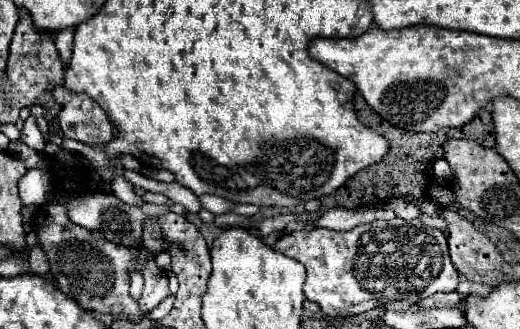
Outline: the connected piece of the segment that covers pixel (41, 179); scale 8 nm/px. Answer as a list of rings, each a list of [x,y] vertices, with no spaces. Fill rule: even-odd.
[[[48,168],[28,170],[28,174],[18,182],[20,198],[24,206],[40,206],[48,200],[48,190],[52,190],[52,178]]]

